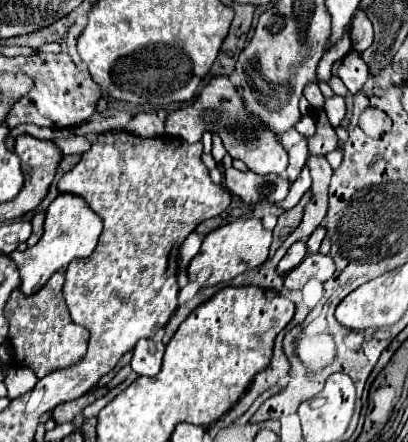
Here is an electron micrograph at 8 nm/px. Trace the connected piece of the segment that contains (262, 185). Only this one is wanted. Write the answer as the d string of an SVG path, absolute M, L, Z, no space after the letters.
M234 168L224 170L224 186L230 194L252 206L264 200L280 202L288 196L290 184L282 176L258 176L254 172L238 172Z

